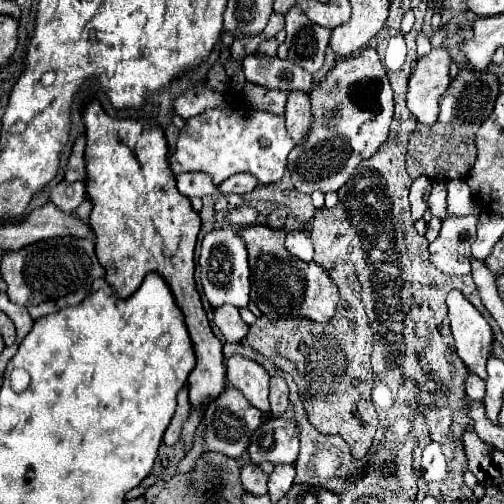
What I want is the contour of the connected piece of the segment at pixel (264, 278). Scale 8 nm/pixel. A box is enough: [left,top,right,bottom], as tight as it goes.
[238,225,338,323]

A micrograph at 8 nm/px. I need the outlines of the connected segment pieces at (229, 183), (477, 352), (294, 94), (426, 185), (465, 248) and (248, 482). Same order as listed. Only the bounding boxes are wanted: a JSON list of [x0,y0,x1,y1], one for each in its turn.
[[220,173,256,195],[446,291,492,379],[284,91,312,145],[410,179,430,219],[430,215,476,275],[242,463,268,495]]

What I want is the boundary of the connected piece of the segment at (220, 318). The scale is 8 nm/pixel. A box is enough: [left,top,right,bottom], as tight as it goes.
[214,305,248,343]

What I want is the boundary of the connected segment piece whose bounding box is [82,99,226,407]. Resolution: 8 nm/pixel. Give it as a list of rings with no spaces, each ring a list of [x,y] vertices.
[[[90,99],[82,113],[86,125],[86,197],[92,201],[90,227],[94,231],[96,257],[104,267],[104,279],[120,299],[126,299],[140,287],[146,273],[158,273],[164,277],[176,299],[176,305],[186,317],[186,327],[196,353],[196,367],[188,377],[190,405],[208,407],[208,403],[226,389],[226,365],[222,343],[210,329],[194,283],[194,247],[200,231],[200,217],[192,209],[190,199],[176,189],[176,177],[168,165],[168,143],[164,131],[156,121],[112,119],[104,113],[98,99]]]

